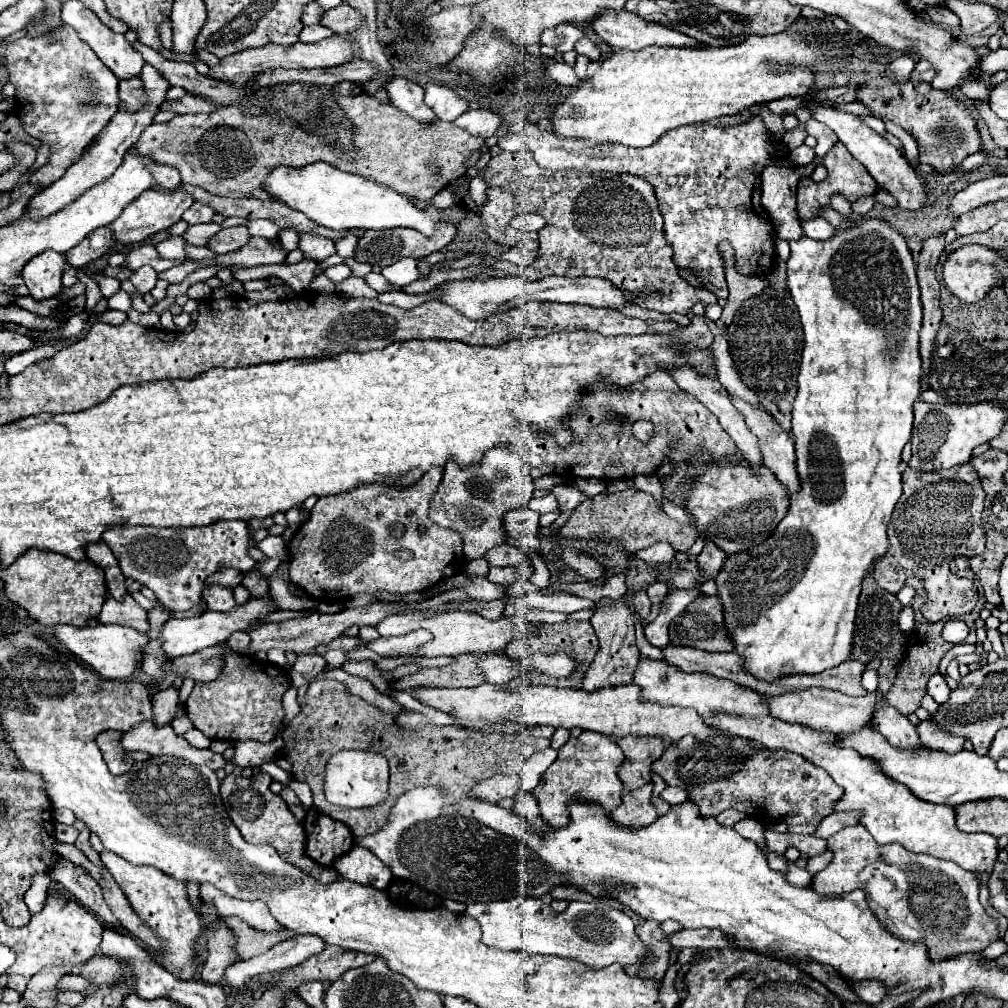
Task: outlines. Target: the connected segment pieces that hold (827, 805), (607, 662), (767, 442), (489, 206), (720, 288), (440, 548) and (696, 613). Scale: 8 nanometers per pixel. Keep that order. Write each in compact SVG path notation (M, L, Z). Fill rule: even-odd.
M690 736L682 738L652 768L668 786L688 790L690 800L698 804L704 816L718 816L726 808L736 808L766 826L786 822L790 832L800 834L814 834L816 824L834 812L834 802L844 792L826 770L810 764L800 754L784 750L750 752L748 742L736 736L712 738L712 742L696 742Z
M624 598L618 600L600 600L598 610L590 618L594 632L600 640L600 650L588 668L582 688L584 690L594 690L600 686L614 686L614 684L626 684L632 682L634 670L638 664L638 646L636 646L636 636L634 636L634 610L624 602Z
M732 398L738 412L744 414L748 428L758 436L758 446L762 450L764 466L772 470L778 482L788 490L788 496L800 490L800 478L796 472L796 458L794 458L794 442L788 432L784 432L778 422L750 404Z
M488 188L488 202L482 206L482 226L494 242L516 246L522 240L522 232L510 226L514 214L516 196L502 188Z
M760 118L750 120L748 124L734 126L734 128L714 128L710 124L688 124L674 130L668 130L660 136L652 146L646 148L630 148L624 144L598 144L588 146L580 138L560 138L550 130L538 130L536 124L524 122L522 132L526 136L526 146L534 154L534 160L550 170L584 170L584 172L628 172L644 178L654 186L658 208L664 216L664 232L666 240L674 250L676 266L698 270L702 276L702 284L714 292L716 296L728 294L726 280L724 280L724 258L720 256L718 244L730 242L734 248L736 270L742 274L764 274L774 262L774 228L768 220L768 214L760 202L760 178L752 172L754 164L768 166L772 162L790 166L788 160L772 160L768 154L770 138L766 136L764 122Z
M432 468L428 474L424 474L422 482L418 482L416 486L410 486L408 490L384 490L384 486L360 486L360 490L352 490L352 492L348 492L348 494L338 494L338 496L334 494L334 496L328 496L328 498L318 498L318 502L316 502L314 508L310 510L310 518L296 530L294 538L292 538L290 544L288 544L288 548L290 548L290 582L296 584L296 586L300 586L300 588L302 588L306 594L310 594L314 600L340 602L340 600L346 600L346 598L358 594L358 592L370 592L370 594L374 594L374 592L378 592L378 590L386 590L386 592L424 592L424 590L432 588L434 584L440 584L442 580L446 580L446 578L450 578L452 574L456 574L456 572L460 570L460 566L462 566L462 560L464 560L462 538L460 538L458 532L454 532L454 530L450 530L450 528L444 528L444 526L438 526L438 524L434 524L434 522L428 518L428 504L430 504L430 500L434 498L440 480L442 480L442 468ZM408 512L412 512L414 518L410 518ZM396 524L402 524L402 526L404 526L402 538L396 538L396 536L392 534L392 528L394 528ZM418 524L424 524L424 528L426 528L424 534L418 532ZM398 550L410 550L410 552L412 552L412 558L410 558L410 560L400 560L400 558L396 556Z
M704 596L692 602L676 622L672 622L670 640L680 646L694 646L706 652L734 652L734 642L728 636L722 602Z

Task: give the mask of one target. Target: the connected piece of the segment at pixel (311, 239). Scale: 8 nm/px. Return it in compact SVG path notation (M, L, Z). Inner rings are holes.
M300 232L298 250L304 252L306 260L314 260L314 262L322 262L328 256L336 254L334 242L330 238L324 238L324 236L318 236L312 232Z

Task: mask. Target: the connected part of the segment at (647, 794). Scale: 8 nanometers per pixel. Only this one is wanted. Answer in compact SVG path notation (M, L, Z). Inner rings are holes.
M648 782L646 786L626 792L622 804L610 812L616 824L620 826L648 826L660 818L656 806L652 804L652 790L654 784Z

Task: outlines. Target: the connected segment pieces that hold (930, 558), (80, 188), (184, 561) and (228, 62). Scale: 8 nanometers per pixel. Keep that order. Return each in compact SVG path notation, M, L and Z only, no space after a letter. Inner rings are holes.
M962 464L950 470L940 470L938 482L934 472L920 472L910 466L902 472L902 498L896 504L892 522L888 528L890 548L872 566L874 580L888 592L898 594L904 580L912 574L924 578L928 602L922 608L924 618L938 622L960 618L972 612L978 602L978 590L972 580L964 580L950 572L950 562L956 556L976 556L984 550L986 534L982 528L984 490L978 474L970 464Z
M144 66L140 72L140 78L144 82L144 90L148 94L148 106L144 106L144 110L136 112L136 114L116 114L112 118L112 122L108 122L108 126L102 130L96 146L92 146L92 150L78 160L76 164L72 164L64 176L60 180L56 180L54 184L50 184L48 188L44 188L40 194L36 194L30 202L28 208L24 212L24 218L30 220L42 220L48 218L56 212L60 212L64 206L72 204L78 196L82 196L88 188L104 182L106 178L110 178L114 174L114 170L120 166L124 154L136 144L136 138L140 138L140 130L144 130L144 126L148 126L148 122L152 122L152 118L158 114L158 106L160 102L164 102L166 98L166 90L170 88L168 82L164 82L164 78L160 78L160 74L156 74L156 70L152 70L152 66Z
M218 520L196 528L116 526L108 528L102 540L116 556L122 574L150 588L168 610L190 610L198 606L206 576L224 568L246 574L256 566L246 552L250 546L250 528L244 520Z
M334 34L326 40L314 42L314 44L302 44L296 42L292 46L276 46L276 44L268 44L268 46L260 46L260 48L248 48L240 54L232 54L220 60L218 66L210 68L210 78L220 78L220 80L228 80L234 84L244 84L248 82L248 78L264 72L264 70L274 70L274 68L330 68L330 66L340 66L346 62L352 62L354 52L352 52L352 42L348 36L342 34Z

